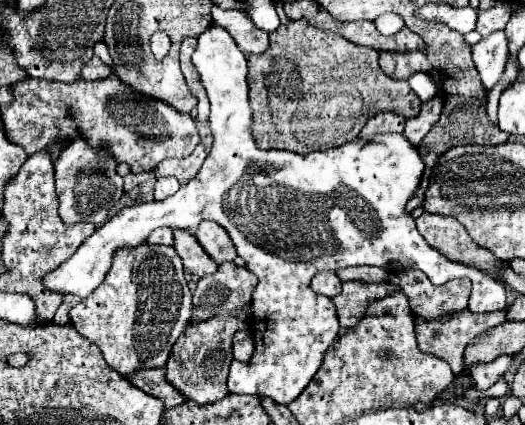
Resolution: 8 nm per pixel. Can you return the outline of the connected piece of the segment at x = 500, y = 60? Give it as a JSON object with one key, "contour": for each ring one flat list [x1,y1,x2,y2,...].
{"contour":[[496,32,488,38,482,38,476,46,472,46,472,56,476,70,482,78,484,90,492,90,492,86,504,74,504,66,508,60,508,46,504,32]]}

